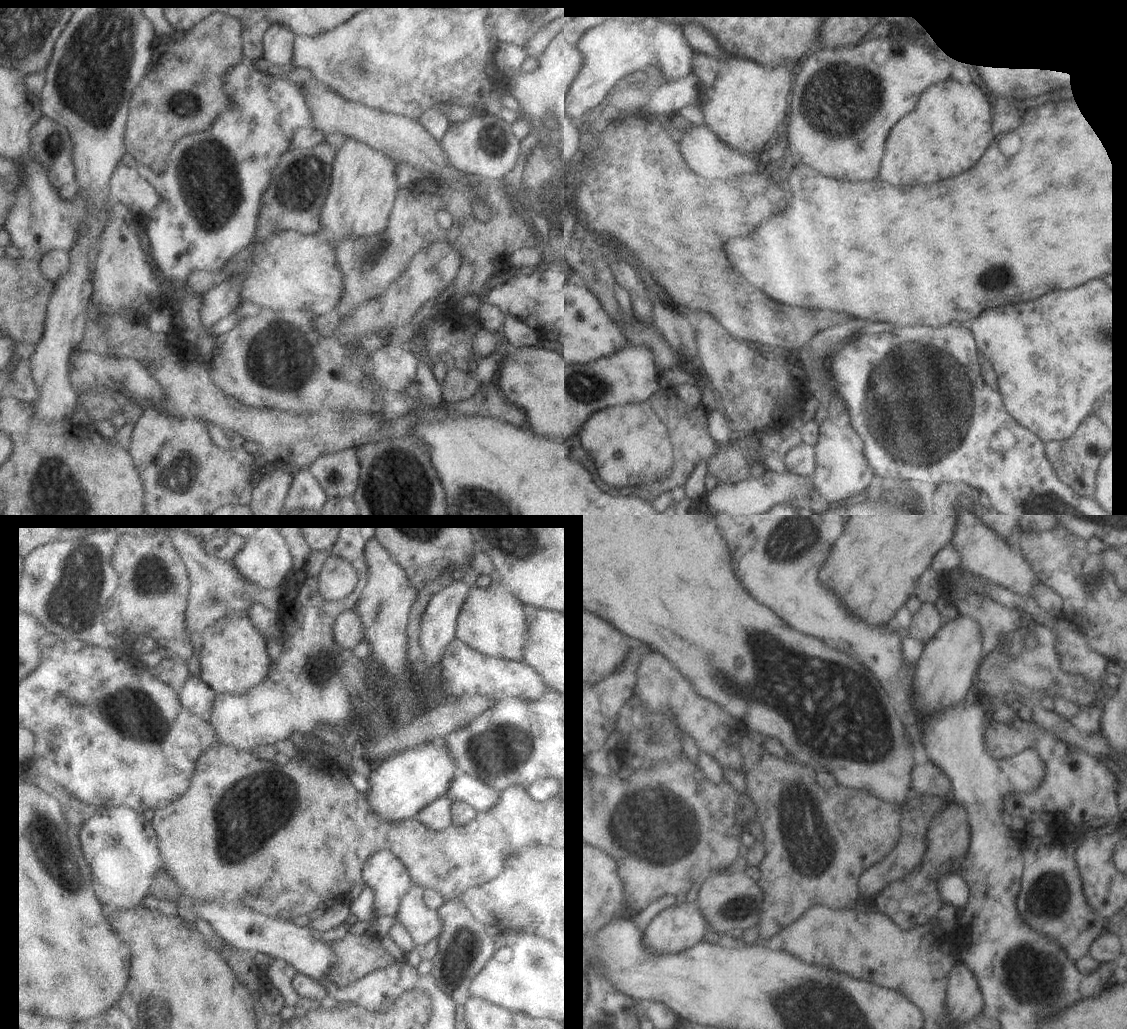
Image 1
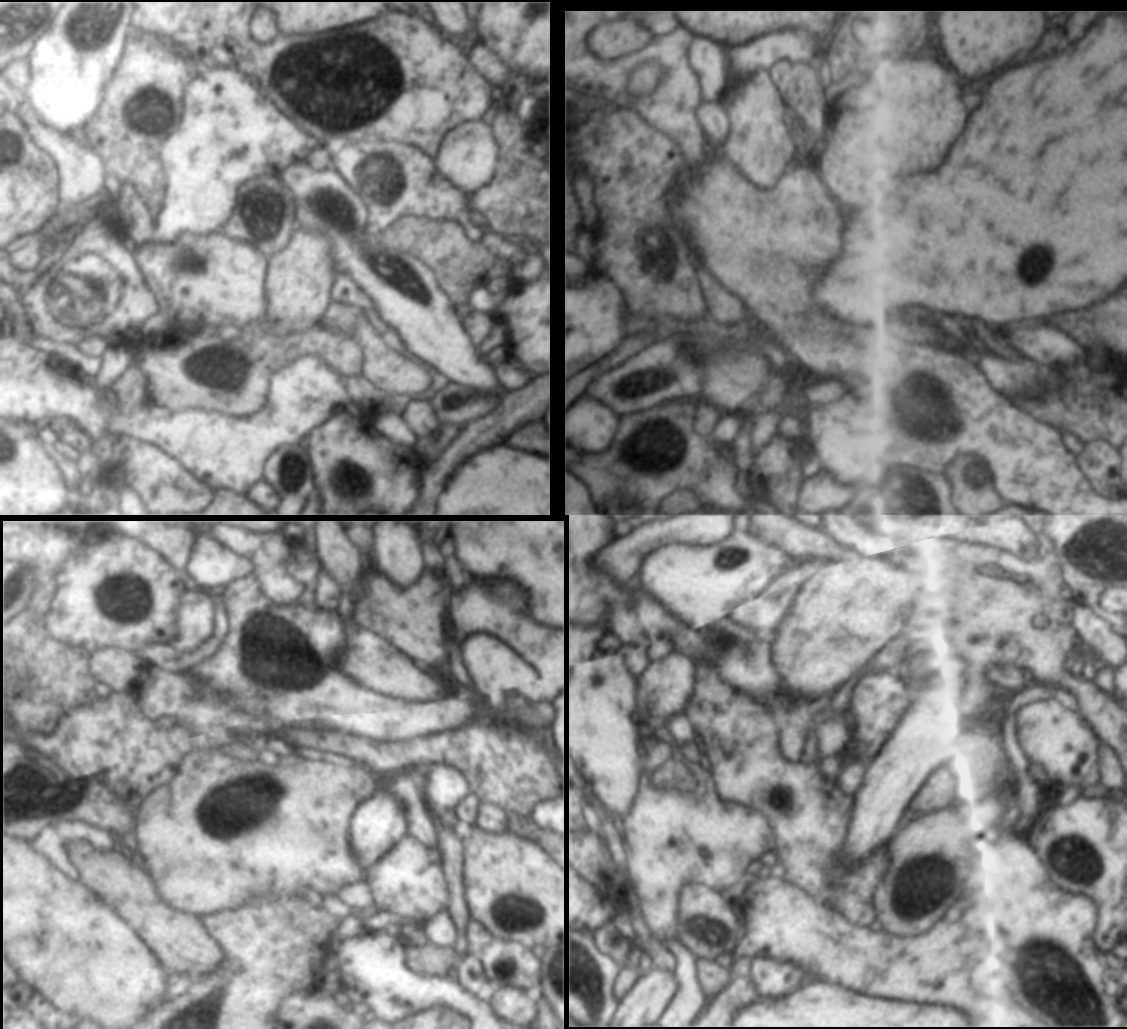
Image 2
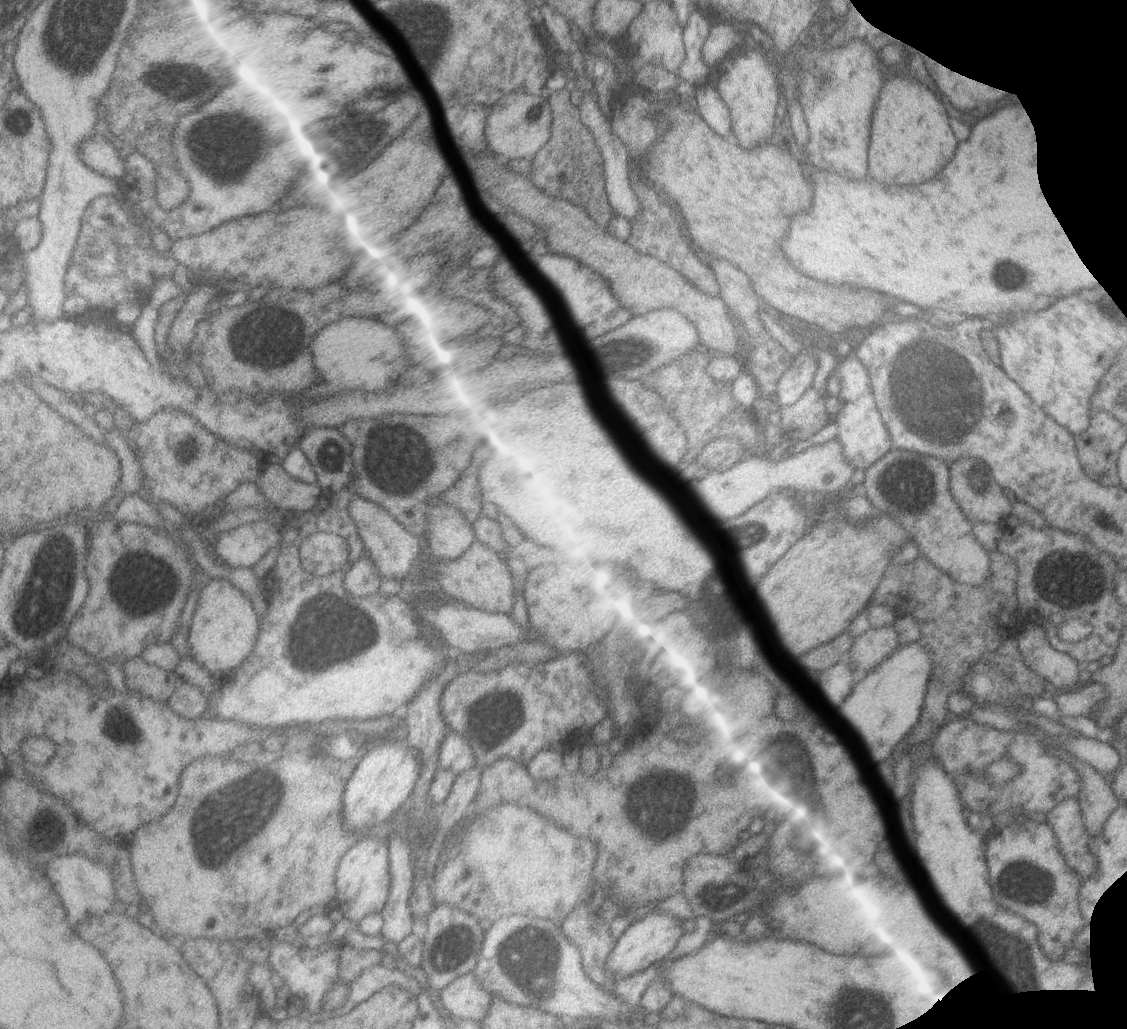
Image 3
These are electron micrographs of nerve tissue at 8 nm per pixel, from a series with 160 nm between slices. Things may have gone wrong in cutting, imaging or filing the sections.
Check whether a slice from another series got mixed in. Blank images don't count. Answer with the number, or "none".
none

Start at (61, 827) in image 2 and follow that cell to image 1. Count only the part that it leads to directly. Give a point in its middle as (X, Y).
(122, 845)

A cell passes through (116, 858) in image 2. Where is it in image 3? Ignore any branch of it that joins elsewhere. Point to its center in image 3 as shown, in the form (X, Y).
(165, 998)

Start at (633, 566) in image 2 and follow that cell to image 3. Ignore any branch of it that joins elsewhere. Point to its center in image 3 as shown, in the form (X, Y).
(725, 495)

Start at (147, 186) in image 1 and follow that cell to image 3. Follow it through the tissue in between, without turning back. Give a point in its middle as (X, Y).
(102, 156)

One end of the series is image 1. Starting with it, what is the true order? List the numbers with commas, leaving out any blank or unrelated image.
1, 3, 2

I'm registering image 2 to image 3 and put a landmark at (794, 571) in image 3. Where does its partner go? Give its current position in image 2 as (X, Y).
(834, 579)

